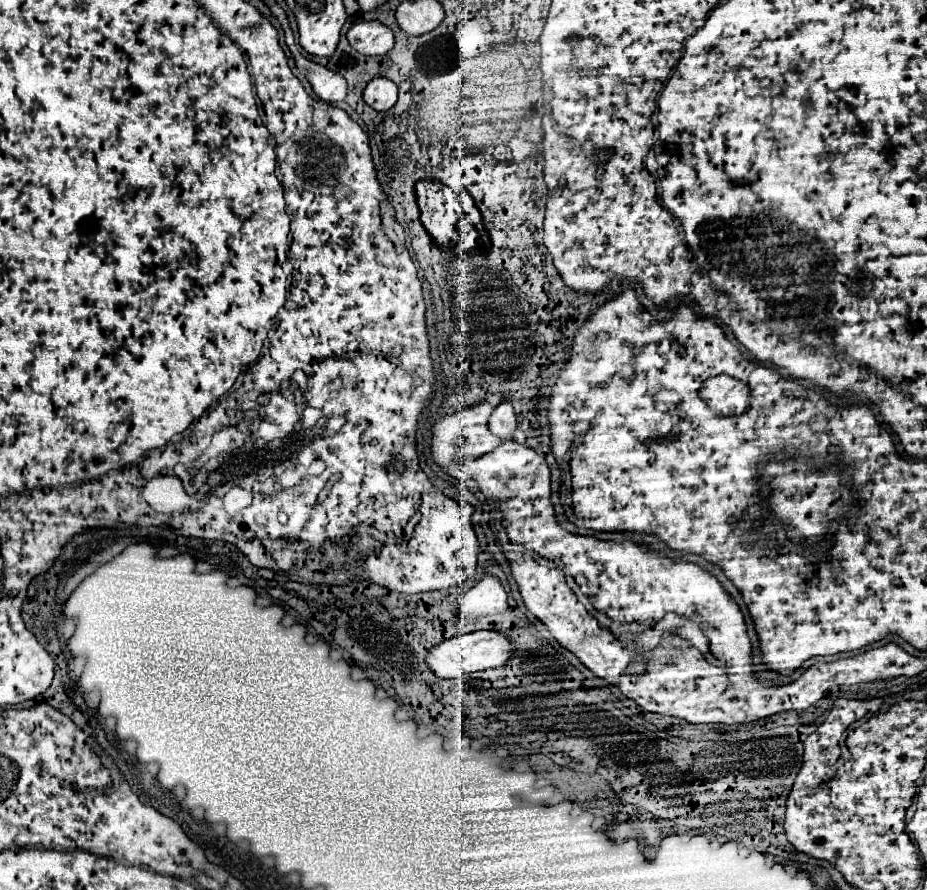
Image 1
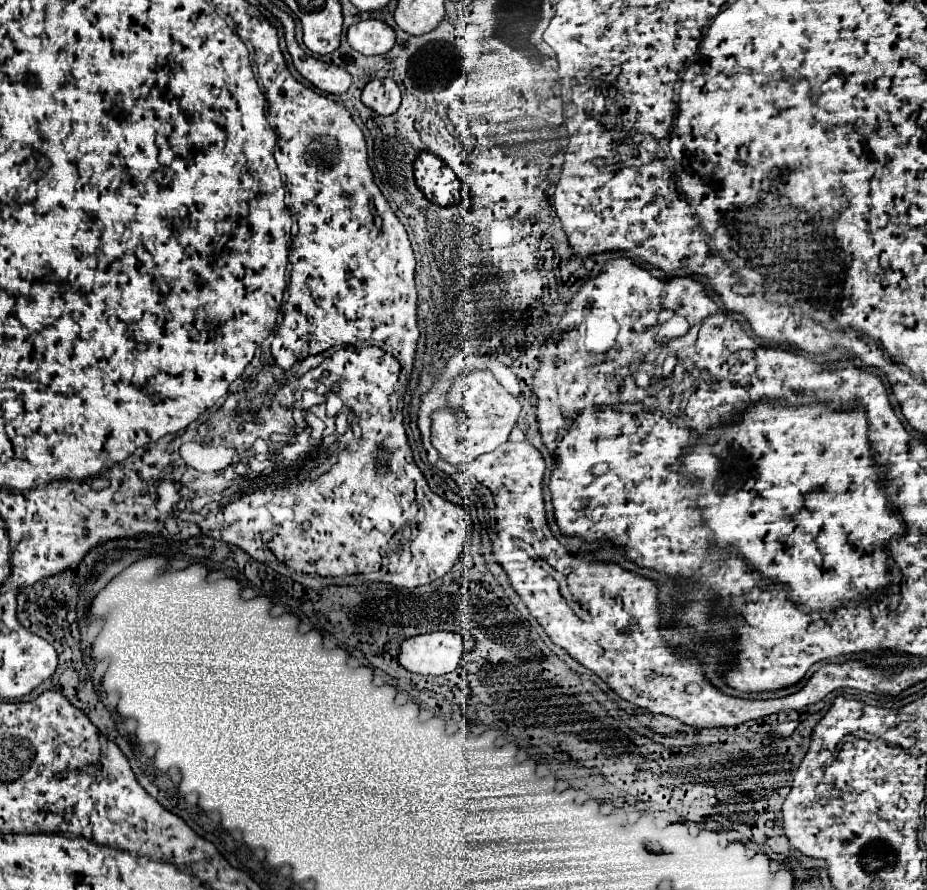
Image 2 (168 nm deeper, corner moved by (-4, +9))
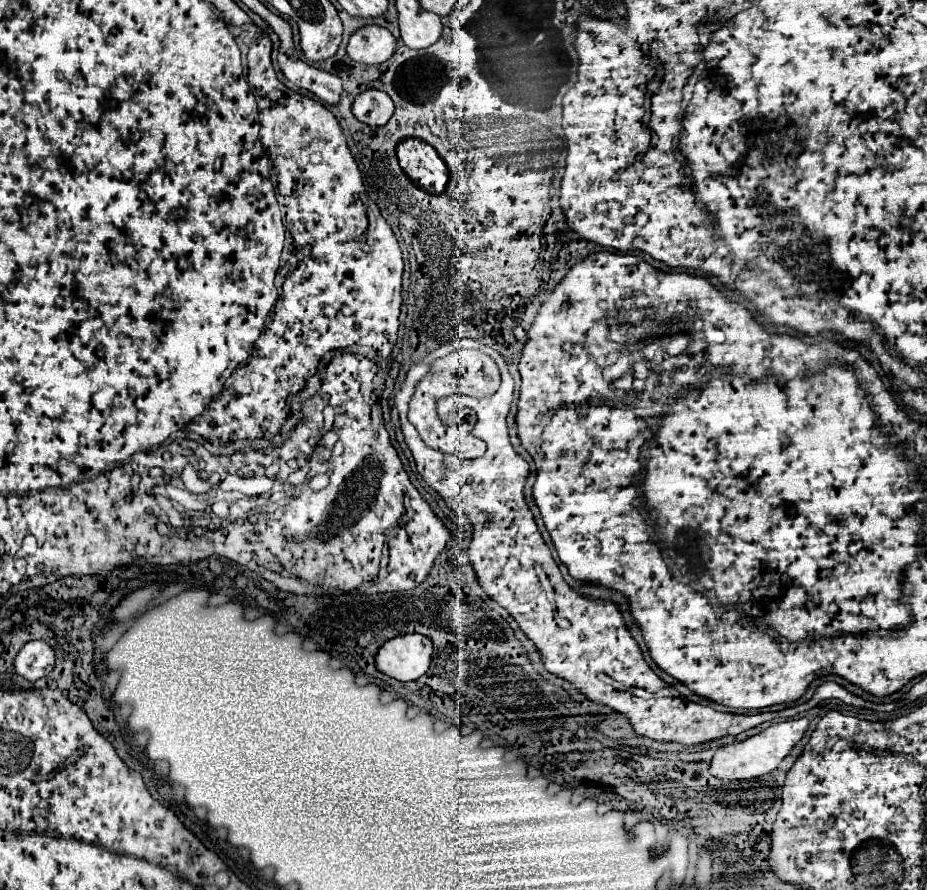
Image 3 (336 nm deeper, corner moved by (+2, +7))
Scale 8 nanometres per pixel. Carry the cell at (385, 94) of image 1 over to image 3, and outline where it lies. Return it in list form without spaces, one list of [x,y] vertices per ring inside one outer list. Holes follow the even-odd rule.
[[[368,89],[354,99],[352,113],[358,121],[368,123],[372,127],[386,125],[394,113],[394,103],[388,93],[380,89]]]

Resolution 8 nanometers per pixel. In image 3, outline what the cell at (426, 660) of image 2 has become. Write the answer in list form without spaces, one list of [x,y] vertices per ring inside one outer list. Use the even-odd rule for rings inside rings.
[[[400,635],[386,641],[376,653],[376,665],[398,681],[416,681],[432,663],[434,645],[426,635]]]

